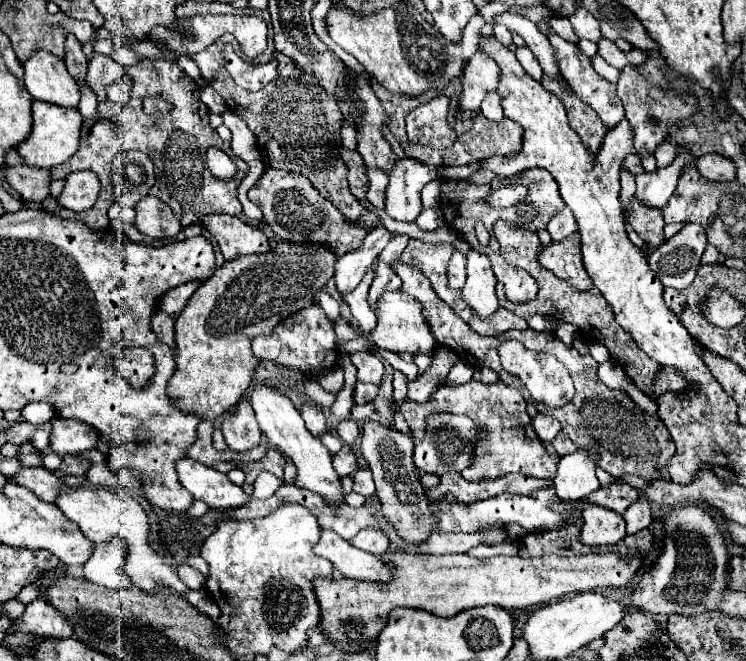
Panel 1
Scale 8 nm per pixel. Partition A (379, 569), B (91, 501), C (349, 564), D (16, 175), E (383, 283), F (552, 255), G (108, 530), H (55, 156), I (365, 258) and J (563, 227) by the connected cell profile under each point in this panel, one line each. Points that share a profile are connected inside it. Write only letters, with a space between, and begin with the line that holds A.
A C
B G
D
E
F
H
I
J

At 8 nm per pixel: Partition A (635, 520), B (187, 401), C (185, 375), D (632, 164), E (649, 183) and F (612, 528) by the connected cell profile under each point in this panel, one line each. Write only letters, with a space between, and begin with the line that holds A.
A
B C
D
E
F

